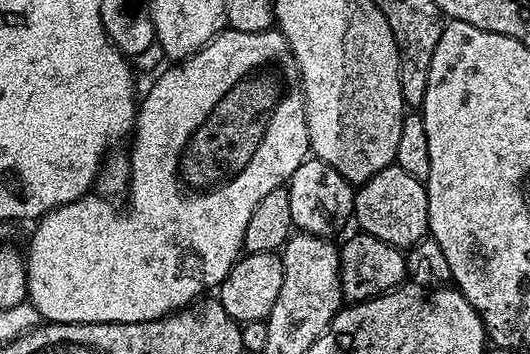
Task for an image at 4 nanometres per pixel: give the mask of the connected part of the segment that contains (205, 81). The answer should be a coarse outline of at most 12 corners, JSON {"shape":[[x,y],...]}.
{"shape":[[223,30],[141,97],[126,212],[47,212],[51,324],[217,289],[311,155],[277,30]]}

